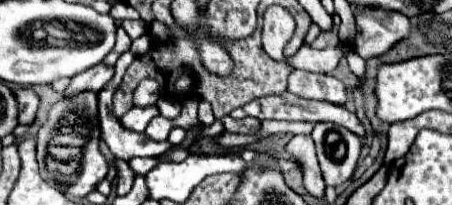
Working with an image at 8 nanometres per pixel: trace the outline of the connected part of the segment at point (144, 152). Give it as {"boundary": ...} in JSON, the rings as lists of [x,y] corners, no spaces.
{"boundary":[[[134,53],[120,55],[120,59],[114,65],[114,69],[116,69],[114,79],[110,79],[110,83],[98,93],[102,141],[106,141],[110,151],[122,161],[130,161],[134,157],[158,157],[158,155],[164,155],[168,149],[172,149],[170,141],[158,143],[158,141],[150,139],[146,133],[130,131],[126,127],[122,127],[118,117],[112,115],[112,95],[120,87],[124,73],[132,65],[134,59],[136,59]]]}

